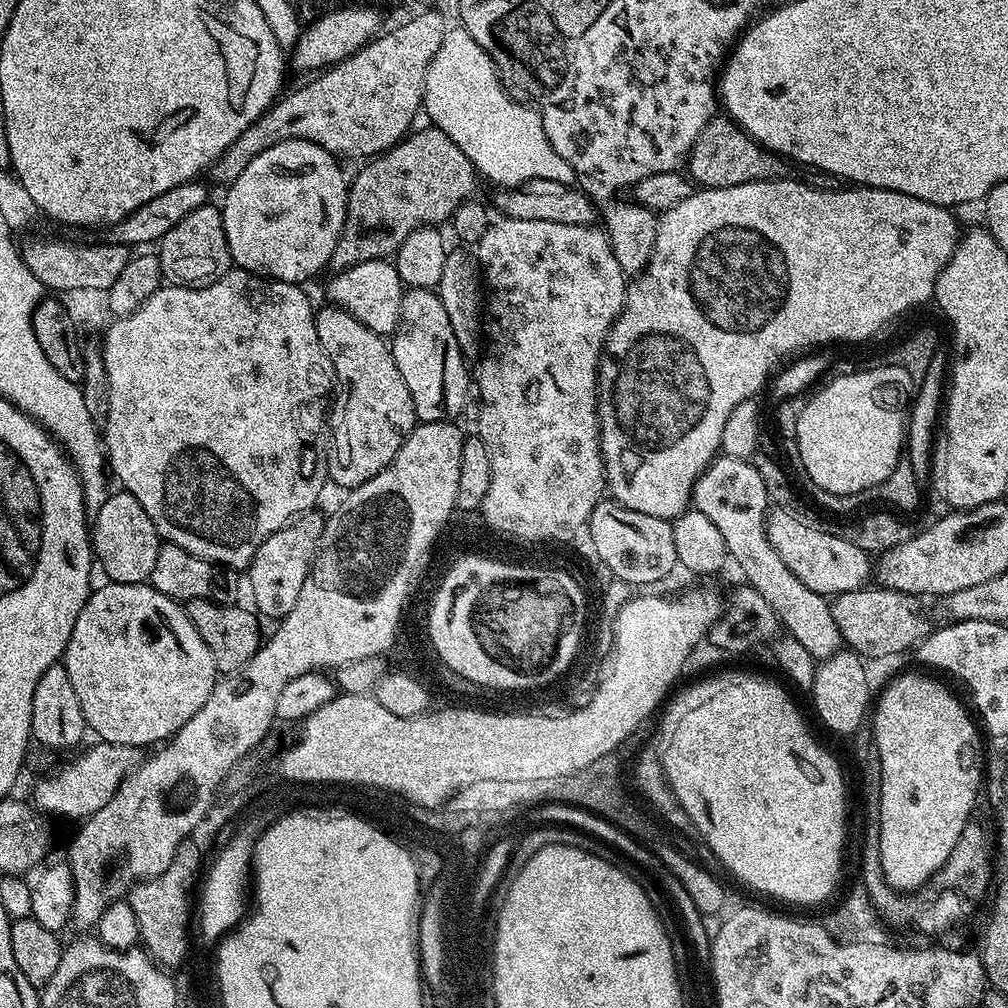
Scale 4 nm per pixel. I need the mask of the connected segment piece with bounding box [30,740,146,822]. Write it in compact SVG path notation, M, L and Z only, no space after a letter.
M105 740L96 742L93 748L87 748L79 753L81 756L77 760L62 765L57 772L52 772L37 782L30 800L41 813L49 817L65 816L68 820L76 820L75 822L93 816L95 812L102 810L102 806L106 806L106 802L110 802L110 798L114 798L118 786L122 786L125 778L146 759L144 748L111 744Z

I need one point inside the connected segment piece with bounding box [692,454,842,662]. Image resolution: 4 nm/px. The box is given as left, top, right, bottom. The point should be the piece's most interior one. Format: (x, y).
(730, 492)

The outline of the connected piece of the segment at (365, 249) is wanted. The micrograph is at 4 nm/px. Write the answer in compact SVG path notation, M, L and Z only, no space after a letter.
M427 127L421 132L413 131L393 148L369 159L365 163L368 165L356 177L351 177L346 218L330 261L333 273L358 266L362 262L395 257L404 239L414 229L440 226L443 220L444 223L451 221L460 204L473 195L478 173L470 158L466 158L466 154L462 154L462 150L458 150L458 146L454 146L454 142L450 142L450 138L446 138L440 128Z

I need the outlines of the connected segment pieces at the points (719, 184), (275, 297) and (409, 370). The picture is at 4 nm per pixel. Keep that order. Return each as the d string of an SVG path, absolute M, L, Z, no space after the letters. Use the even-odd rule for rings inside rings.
M717 114L704 127L702 134L698 134L686 161L686 172L700 188L725 188L755 180L783 180L789 175L787 166L785 157L756 143L727 115Z
M231 267L224 276L217 276L212 284L204 288L177 288L161 286L138 310L128 316L113 319L103 329L104 340L102 349L106 368L106 378L109 379L109 418L106 428L102 431L102 439L106 449L106 464L113 477L120 479L119 487L128 492L138 502L142 502L142 510L150 514L150 522L154 522L157 532L169 544L182 546L182 550L190 550L190 554L201 556L207 560L217 561L229 569L240 570L254 558L258 546L270 534L282 530L305 512L317 507L316 499L323 490L328 478L328 437L330 424L326 417L330 412L330 397L334 392L336 372L327 354L322 350L322 342L318 342L316 333L316 312L308 301L305 289L298 284L287 284L281 280L269 280L263 276L255 276L245 268ZM298 339L302 346L296 343ZM251 340L256 344L254 354L260 356L260 350L268 352L270 358L276 360L292 360L302 358L302 382L294 386L294 390L256 390L250 384L243 384L243 343ZM276 352L290 352L282 356L272 356ZM244 390L256 390L254 396L248 396Z
M408 288L402 298L400 324L390 340L394 366L410 390L417 421L452 422L468 400L468 368L458 338L450 327L450 317L439 296L431 288Z

